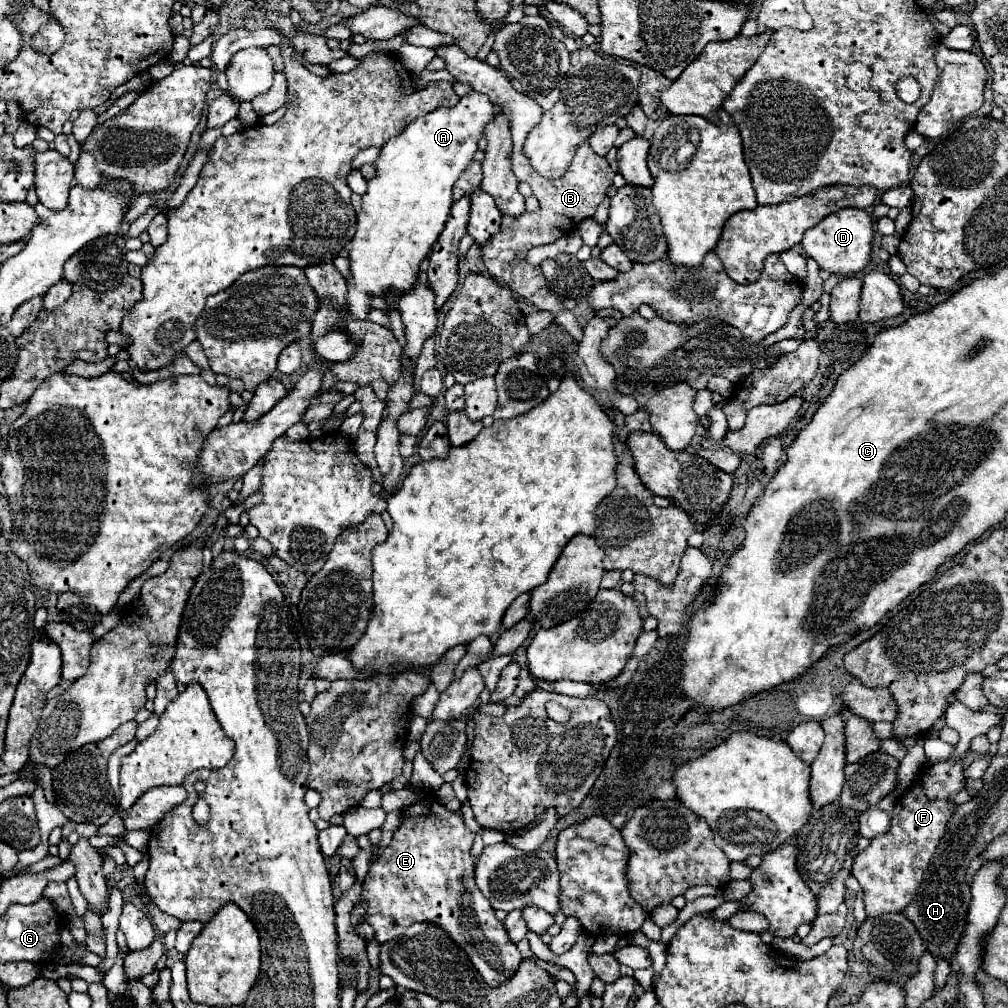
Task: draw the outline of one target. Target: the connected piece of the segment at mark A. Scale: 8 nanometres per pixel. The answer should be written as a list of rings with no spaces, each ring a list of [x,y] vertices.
[[[468,93],[466,97],[460,99],[460,103],[452,109],[440,109],[432,111],[416,121],[412,121],[398,137],[388,139],[382,149],[378,159],[374,161],[376,175],[368,183],[368,191],[362,197],[362,211],[358,213],[356,219],[356,233],[350,241],[350,277],[346,279],[348,287],[348,311],[352,319],[366,321],[368,311],[372,309],[370,297],[384,297],[384,295],[404,295],[412,291],[412,287],[418,283],[418,273],[420,265],[424,259],[430,255],[432,245],[436,243],[438,235],[442,233],[450,207],[454,203],[452,199],[452,187],[464,167],[472,161],[476,149],[478,149],[478,139],[484,133],[484,125],[492,121],[494,117],[494,105],[490,99],[482,93]]]

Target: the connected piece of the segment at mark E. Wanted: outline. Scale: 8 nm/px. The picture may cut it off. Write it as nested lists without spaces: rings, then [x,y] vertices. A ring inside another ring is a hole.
[[[426,793],[418,803],[402,809],[400,827],[394,831],[390,845],[370,865],[368,875],[362,883],[362,893],[360,893],[358,901],[364,901],[368,905],[362,921],[366,921],[374,927],[374,931],[376,931],[374,939],[378,943],[400,937],[408,929],[410,923],[428,921],[428,923],[444,929],[446,935],[468,955],[468,959],[472,961],[476,971],[482,975],[482,979],[488,985],[496,987],[504,979],[508,979],[508,975],[512,975],[512,971],[516,971],[522,957],[520,957],[520,951],[516,949],[516,945],[510,941],[504,923],[496,919],[494,909],[490,907],[488,899],[482,895],[482,891],[474,883],[476,861],[470,853],[472,843],[474,843],[474,833],[466,827],[462,813],[448,811],[446,807],[442,807],[438,803],[434,793],[432,795]]]

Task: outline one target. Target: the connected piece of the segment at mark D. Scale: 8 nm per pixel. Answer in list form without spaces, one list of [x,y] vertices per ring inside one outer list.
[[[838,209],[836,213],[822,219],[816,227],[808,229],[802,239],[802,249],[808,257],[812,257],[820,269],[826,269],[836,275],[848,275],[862,271],[870,261],[874,239],[872,217],[864,209]]]

